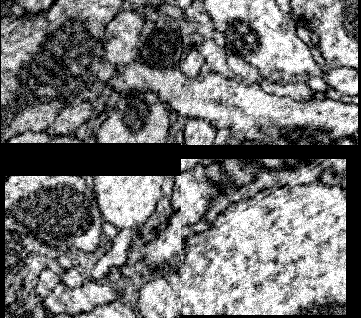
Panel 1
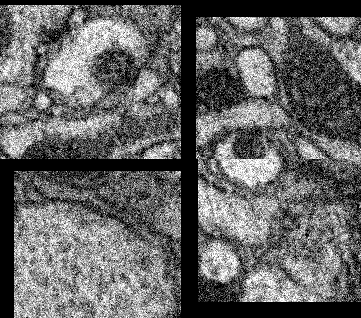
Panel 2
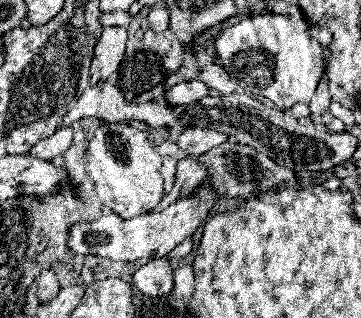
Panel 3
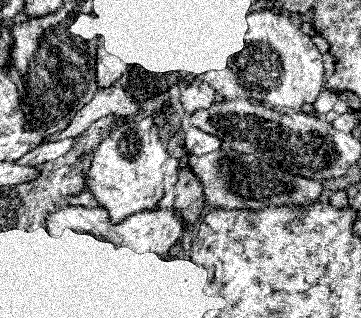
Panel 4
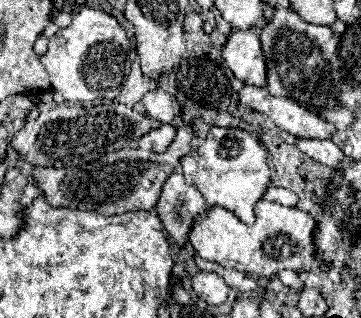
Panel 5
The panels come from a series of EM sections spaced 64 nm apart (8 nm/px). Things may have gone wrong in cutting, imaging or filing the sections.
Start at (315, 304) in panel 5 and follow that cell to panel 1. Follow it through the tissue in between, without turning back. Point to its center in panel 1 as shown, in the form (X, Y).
(47, 279)

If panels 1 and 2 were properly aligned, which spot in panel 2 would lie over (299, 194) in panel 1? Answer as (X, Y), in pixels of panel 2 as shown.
(55, 209)

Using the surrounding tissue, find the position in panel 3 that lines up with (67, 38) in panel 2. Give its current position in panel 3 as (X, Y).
(296, 28)

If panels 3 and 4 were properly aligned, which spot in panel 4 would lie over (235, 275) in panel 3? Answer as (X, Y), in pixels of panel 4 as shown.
(235, 256)

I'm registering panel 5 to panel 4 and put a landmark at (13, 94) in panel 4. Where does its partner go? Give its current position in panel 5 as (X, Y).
(359, 84)

